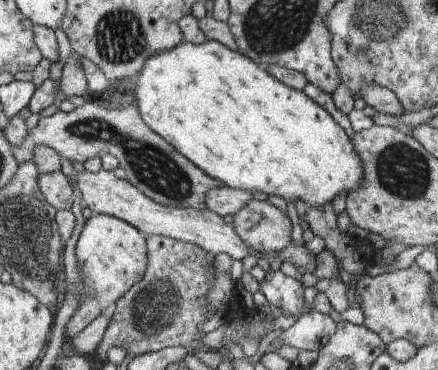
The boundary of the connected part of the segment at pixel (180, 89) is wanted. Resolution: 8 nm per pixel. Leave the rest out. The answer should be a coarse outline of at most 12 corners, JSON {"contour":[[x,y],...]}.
{"contour":[[221,42],[133,79],[224,185],[322,206],[364,162],[305,91]]}

